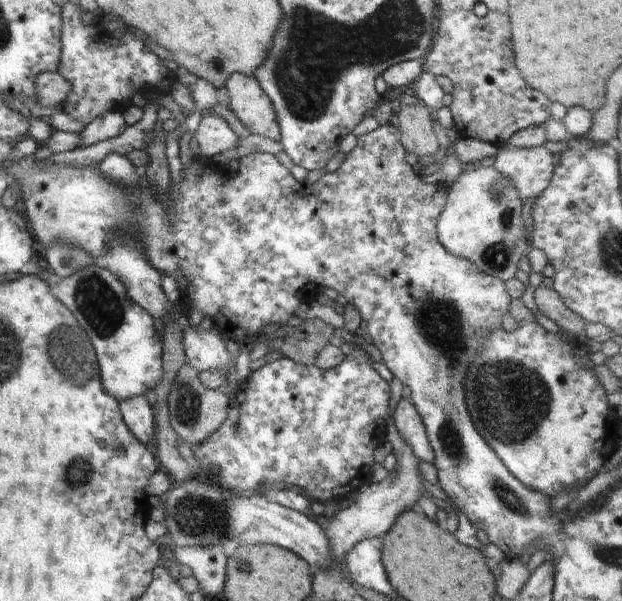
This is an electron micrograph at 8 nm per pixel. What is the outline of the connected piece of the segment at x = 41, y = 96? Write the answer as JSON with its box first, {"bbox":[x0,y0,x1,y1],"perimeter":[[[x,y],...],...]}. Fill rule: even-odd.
{"bbox":[34,72,71,108],"perimeter":[[[41,72],[34,82],[37,104],[40,107],[54,108],[58,104],[62,105],[71,89],[70,81],[62,78],[58,72]]]}

